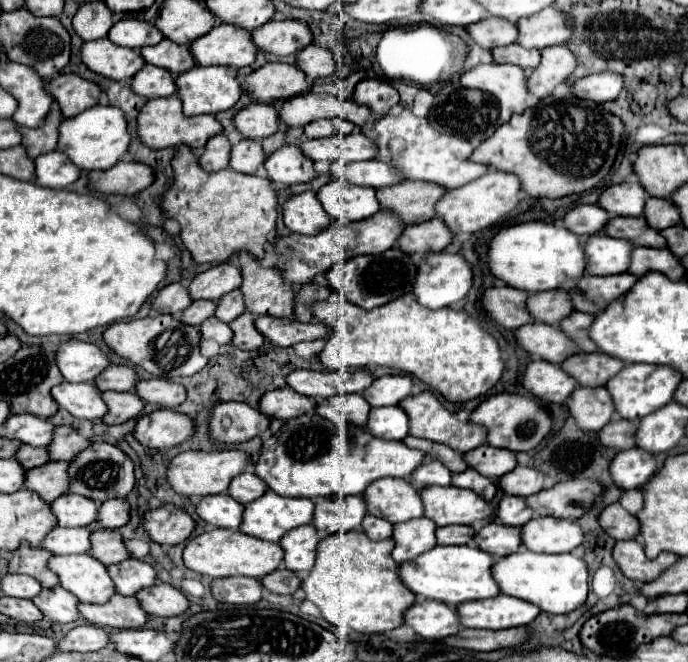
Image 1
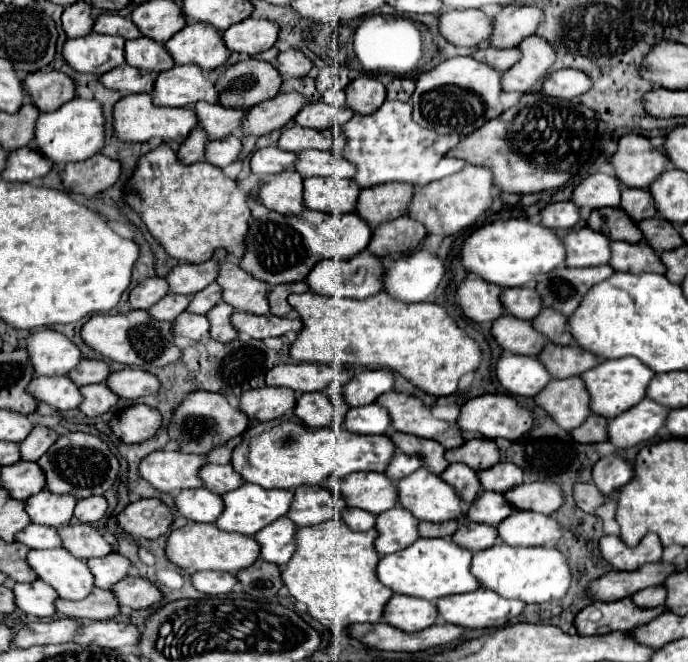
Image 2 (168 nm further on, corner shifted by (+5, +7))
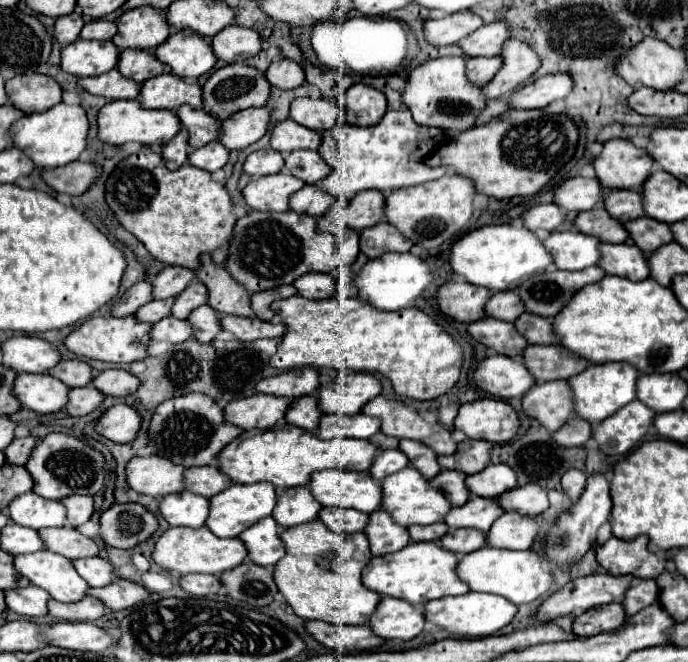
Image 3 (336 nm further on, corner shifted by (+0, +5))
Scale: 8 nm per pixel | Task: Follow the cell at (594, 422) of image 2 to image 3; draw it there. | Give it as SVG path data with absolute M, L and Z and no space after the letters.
M571 417L571 421L559 427L557 433L551 433L551 437L563 447L583 447L591 439L591 425L579 417Z

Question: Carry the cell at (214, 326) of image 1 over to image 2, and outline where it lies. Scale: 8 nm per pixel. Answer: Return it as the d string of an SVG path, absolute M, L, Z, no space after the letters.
M186 311L178 315L178 319L174 321L174 335L182 335L182 337L200 341L208 333L210 333L210 321L206 319L206 315L194 315Z

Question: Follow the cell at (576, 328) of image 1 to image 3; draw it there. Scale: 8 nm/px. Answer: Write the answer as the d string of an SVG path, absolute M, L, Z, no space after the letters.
M525 311L517 317L517 321L513 321L513 325L515 325L515 329L519 329L519 333L523 337L527 337L529 343L537 343L537 345L559 343L557 335L553 333L551 321L545 317L539 317L539 315Z

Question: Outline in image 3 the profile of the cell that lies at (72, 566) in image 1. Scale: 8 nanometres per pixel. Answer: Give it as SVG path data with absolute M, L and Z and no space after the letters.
M47 549L17 555L13 567L23 573L29 583L45 589L51 599L61 603L81 601L87 591L87 583L79 577L73 563L61 555L55 555Z

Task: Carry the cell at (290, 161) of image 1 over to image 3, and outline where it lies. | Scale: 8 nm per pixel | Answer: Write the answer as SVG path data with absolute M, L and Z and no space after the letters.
M261 149L261 151L253 151L245 163L243 163L243 171L251 177L261 177L261 175L271 175L271 173L279 173L283 169L283 155L275 149Z

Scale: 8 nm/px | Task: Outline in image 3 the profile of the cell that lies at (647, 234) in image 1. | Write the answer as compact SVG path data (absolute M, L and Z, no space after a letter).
M589 209L575 217L573 227L587 235L599 237L601 243L625 243L629 233L605 209Z

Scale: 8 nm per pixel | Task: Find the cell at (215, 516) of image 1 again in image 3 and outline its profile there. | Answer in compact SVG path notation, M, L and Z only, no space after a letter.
M181 491L163 497L159 511L171 527L203 527L209 515L209 499Z

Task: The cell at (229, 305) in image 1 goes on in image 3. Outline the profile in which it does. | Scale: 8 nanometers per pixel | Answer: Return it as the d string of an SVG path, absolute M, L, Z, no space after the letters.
M191 281L191 285L187 285L187 289L183 289L183 293L179 293L179 297L175 297L175 305L171 307L171 315L179 317L179 319L187 319L187 315L197 309L199 305L207 303L207 287L201 281Z

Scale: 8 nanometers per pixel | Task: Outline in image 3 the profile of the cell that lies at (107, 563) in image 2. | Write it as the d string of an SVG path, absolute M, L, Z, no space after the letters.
M103 557L75 559L73 565L79 571L79 575L89 583L89 587L105 587L115 579L113 565Z

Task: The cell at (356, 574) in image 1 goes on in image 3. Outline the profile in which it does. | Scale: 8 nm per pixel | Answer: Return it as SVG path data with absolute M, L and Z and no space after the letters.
M315 519L307 525L287 527L279 533L279 537L285 547L285 557L275 565L273 579L279 593L293 607L295 615L301 619L319 619L333 625L365 625L369 621L369 615L375 611L381 597L361 583L361 571L373 557L365 533L333 533L319 519Z

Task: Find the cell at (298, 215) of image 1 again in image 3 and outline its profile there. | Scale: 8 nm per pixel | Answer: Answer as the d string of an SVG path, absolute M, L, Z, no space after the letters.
M287 173L265 175L253 179L241 193L245 203L257 211L287 211L289 197L305 183Z

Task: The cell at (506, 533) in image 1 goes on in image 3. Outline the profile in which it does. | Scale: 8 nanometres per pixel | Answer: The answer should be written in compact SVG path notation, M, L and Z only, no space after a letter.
M451 529L451 533L445 533L439 539L439 545L451 549L451 553L465 555L485 547L485 533L479 533L477 529Z

